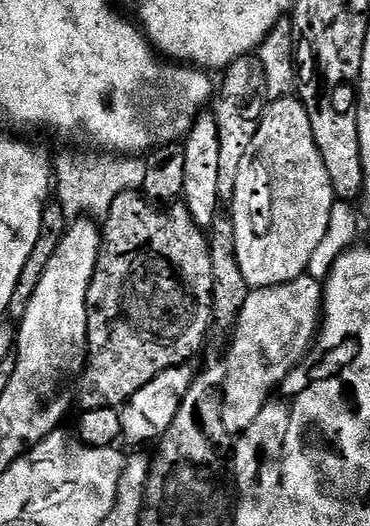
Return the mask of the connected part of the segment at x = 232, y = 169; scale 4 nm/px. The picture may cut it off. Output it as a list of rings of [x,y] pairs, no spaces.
[[[255,55],[238,58],[223,76],[224,81],[221,84],[219,81],[218,95],[214,100],[214,115],[218,122],[218,194],[221,201],[228,202],[238,186],[238,166],[242,166],[242,157],[246,155],[250,142],[254,142],[254,134],[258,134],[269,98],[266,74],[262,62]]]

